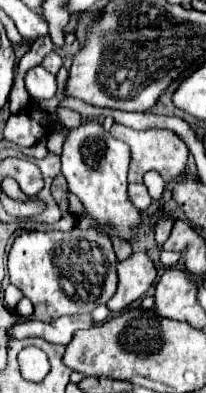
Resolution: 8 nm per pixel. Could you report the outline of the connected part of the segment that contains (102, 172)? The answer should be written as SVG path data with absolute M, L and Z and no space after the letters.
M88 120L78 128L68 128L60 158L62 158L62 174L68 180L70 192L76 194L86 208L82 216L92 218L92 220L78 220L78 228L90 228L94 226L94 222L98 222L114 226L116 232L126 240L134 236L136 226L140 224L140 212L130 204L126 196L130 148L124 142L112 138L110 132L98 120Z

